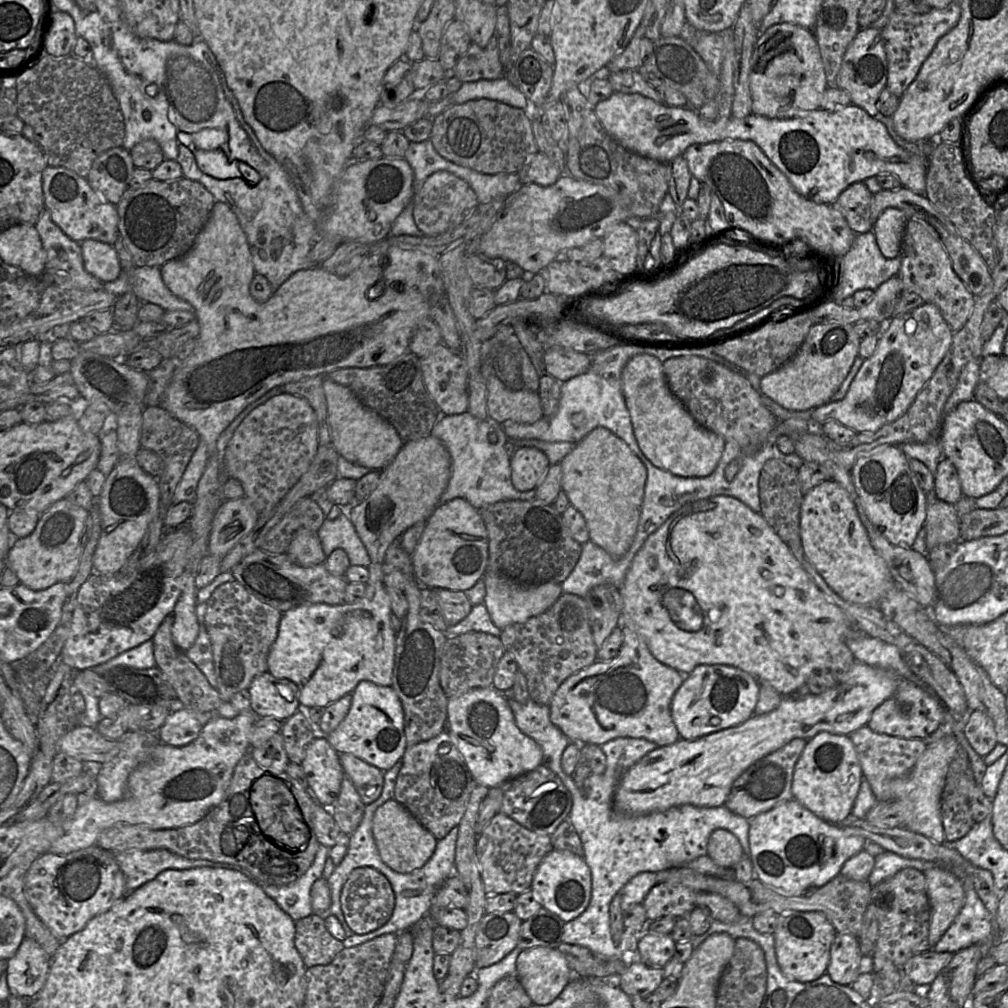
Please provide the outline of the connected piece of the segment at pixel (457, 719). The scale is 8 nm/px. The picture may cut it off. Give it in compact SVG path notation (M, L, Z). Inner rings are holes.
M492 686L448 698L447 730L473 780L488 789L532 772L543 764L541 747L520 731L507 697Z

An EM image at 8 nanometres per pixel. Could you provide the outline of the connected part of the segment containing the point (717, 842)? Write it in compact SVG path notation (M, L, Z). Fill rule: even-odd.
M716 829L709 837L707 855L715 864L733 868L743 857L743 848L735 835L725 829Z

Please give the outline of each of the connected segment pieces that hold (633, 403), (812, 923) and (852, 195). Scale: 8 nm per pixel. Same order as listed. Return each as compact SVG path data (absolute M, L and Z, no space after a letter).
M648 354L632 357L622 370L621 383L635 438L654 466L680 477L706 477L715 470L726 441L700 425L675 397L658 358Z
M808 911L778 915L773 935L779 968L789 980L807 983L817 980L826 973L831 946L837 933L823 913Z
M863 182L848 186L831 204L845 218L855 234L863 234L873 230L870 220L870 205L873 194Z

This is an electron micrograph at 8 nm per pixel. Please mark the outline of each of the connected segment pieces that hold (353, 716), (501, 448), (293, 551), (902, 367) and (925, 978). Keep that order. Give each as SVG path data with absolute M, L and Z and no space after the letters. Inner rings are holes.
M360 681L351 692L347 715L325 737L338 753L350 753L382 771L389 770L401 760L406 749L404 713L397 694L391 686Z
M469 411L453 415L440 415L431 435L443 442L451 459L451 475L448 485L439 499L439 504L454 498L463 498L475 509L480 509L499 501L536 499L535 489L520 492L511 483L510 456L505 449L509 438L505 434L502 424L490 418L480 420L471 415ZM492 431L496 431L499 435L496 443L488 440L488 435Z
M305 528L294 533L285 553L294 563L303 567L321 564L326 560L317 532Z
M925 303L908 314L892 318L887 330L879 334L875 353L864 360L845 397L839 401L829 401L812 410L812 427L820 427L828 420L836 420L857 433L865 433L876 432L882 426L895 421L908 410L943 360L951 346L953 334L939 309L933 304Z
M927 950L911 957L902 969L912 983L918 986L930 986L936 977L947 967L954 954Z

